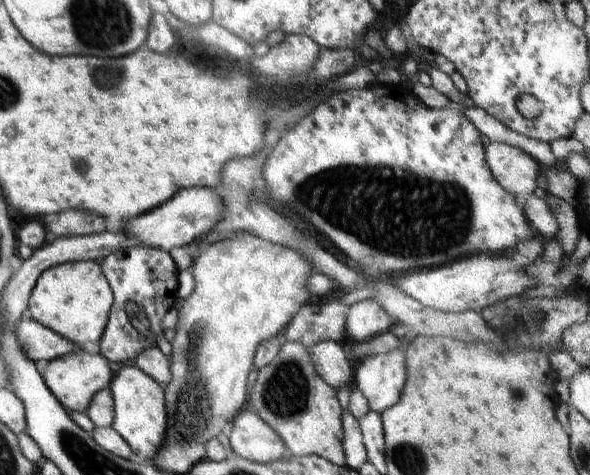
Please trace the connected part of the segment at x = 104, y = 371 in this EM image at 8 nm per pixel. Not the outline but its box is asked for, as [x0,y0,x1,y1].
[43,349,114,413]

